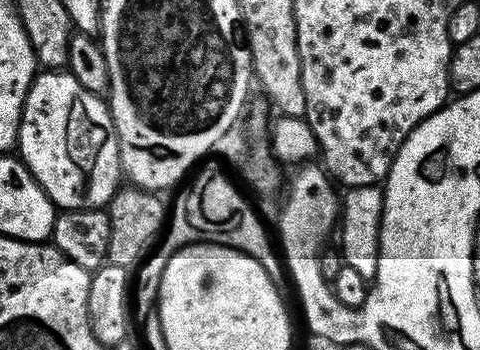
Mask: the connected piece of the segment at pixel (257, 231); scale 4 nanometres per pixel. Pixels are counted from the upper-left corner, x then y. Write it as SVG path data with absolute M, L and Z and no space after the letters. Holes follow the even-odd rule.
M196 171L190 177L189 184L186 184L184 183L178 189L180 192L175 196L175 205L172 208L170 205L169 223L157 244L157 249L159 248L164 255L163 258L170 260L173 254L177 254L179 249L186 248L189 244L220 244L226 248L236 248L238 252L244 252L263 267L265 274L269 274L269 278L274 280L276 285L283 286L288 273L285 271L284 261L276 245L273 240L271 245L271 240L267 237L266 226L259 221L259 216L255 213L256 205L239 192L231 200L231 190L223 188L221 182L213 184L209 190L201 190L199 171ZM223 194L227 194L225 200L217 198Z

